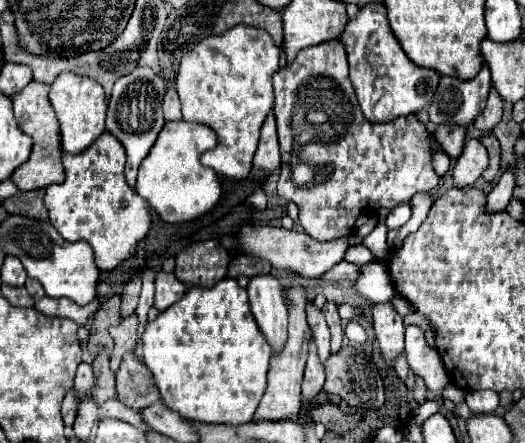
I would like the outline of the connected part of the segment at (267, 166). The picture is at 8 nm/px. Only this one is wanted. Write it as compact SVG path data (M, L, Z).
M274 114L268 116L268 120L262 126L262 136L260 136L260 144L258 150L254 154L254 166L256 170L264 170L264 172L272 172L280 166L280 150L278 150L278 136L276 136L276 120Z

